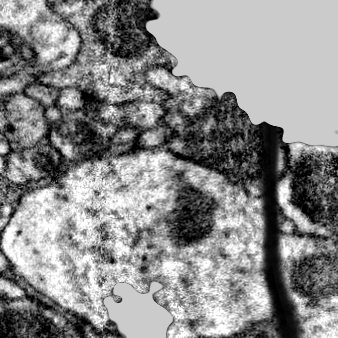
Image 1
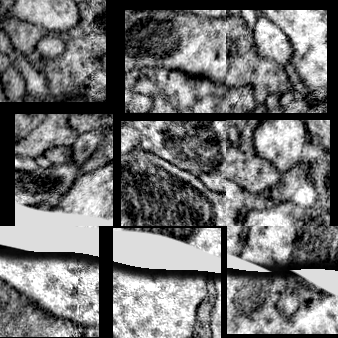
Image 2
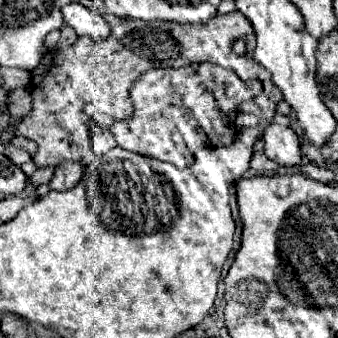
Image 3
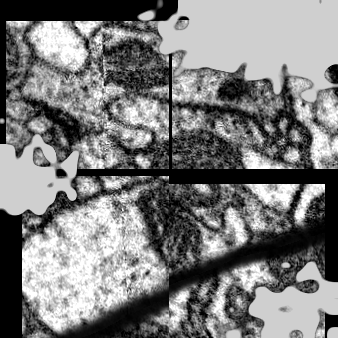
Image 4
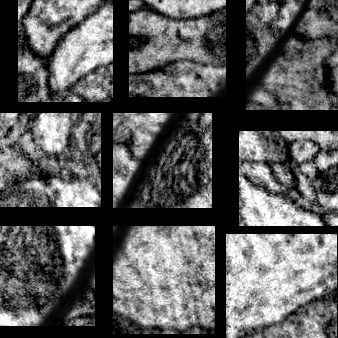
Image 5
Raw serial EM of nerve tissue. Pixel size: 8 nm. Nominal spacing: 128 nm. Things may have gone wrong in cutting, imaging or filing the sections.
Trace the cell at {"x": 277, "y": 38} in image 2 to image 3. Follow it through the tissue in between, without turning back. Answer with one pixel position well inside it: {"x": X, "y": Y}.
{"x": 284, "y": 47}

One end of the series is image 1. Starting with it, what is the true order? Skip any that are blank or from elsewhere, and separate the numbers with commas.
1, 4, 2, 5, 3

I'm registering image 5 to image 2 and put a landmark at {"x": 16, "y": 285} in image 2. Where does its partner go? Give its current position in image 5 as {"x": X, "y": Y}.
{"x": 289, "y": 301}

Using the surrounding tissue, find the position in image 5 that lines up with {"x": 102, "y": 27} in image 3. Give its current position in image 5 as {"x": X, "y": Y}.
{"x": 268, "y": 33}

